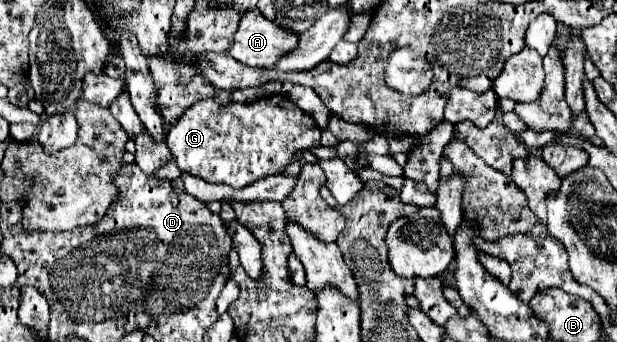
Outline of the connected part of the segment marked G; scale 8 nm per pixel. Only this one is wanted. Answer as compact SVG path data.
M265 96L249 103L233 101L225 107L215 99L197 101L169 127L167 147L177 167L209 183L227 183L235 189L279 173L291 163L297 149L317 147L321 139L321 129L309 113L285 111L287 101L281 101L275 103L275 111L271 111L271 97L265 101Z

